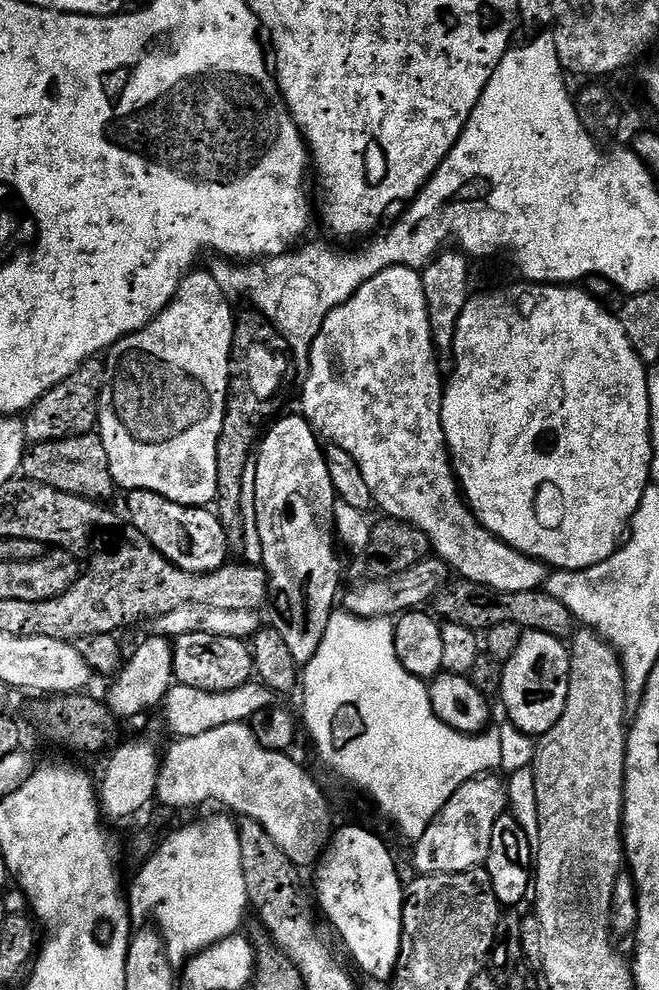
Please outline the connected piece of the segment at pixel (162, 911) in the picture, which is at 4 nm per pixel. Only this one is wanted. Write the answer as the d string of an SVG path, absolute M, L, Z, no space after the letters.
M223 815L208 816L205 820L198 821L197 824L188 824L185 828L180 828L177 832L170 833L165 840L162 840L159 847L153 852L152 857L139 865L140 873L137 874L136 881L130 884L130 915L133 921L140 922L143 916L153 916L156 919L154 921L155 927L160 935L164 937L164 949L168 955L168 960L173 966L183 966L202 950L206 950L226 938L237 935L243 929L240 927L244 924L244 915L249 915L250 912L248 895L246 894L246 877L242 875L242 850L238 847L238 824L231 815Z

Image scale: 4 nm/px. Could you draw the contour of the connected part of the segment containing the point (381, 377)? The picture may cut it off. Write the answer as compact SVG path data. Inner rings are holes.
M415 268L382 270L374 278L370 278L370 282L366 282L366 286L358 289L347 302L335 308L326 318L324 328L318 330L318 338L314 338L306 361L308 377L304 380L302 415L308 420L318 437L340 447L358 462L358 470L362 470L362 478L366 478L366 486L370 486L373 505L377 509L381 508L384 511L381 513L385 517L401 520L422 530L422 534L426 534L431 551L443 560L459 579L468 580L471 584L480 584L483 588L493 588L496 592L534 592L543 589L550 575L549 569L539 560L514 550L506 542L502 542L497 536L487 532L476 520L476 515L468 507L468 501L464 499L456 473L452 471L452 458L448 454L446 434L442 430L442 402L444 401L446 380L445 377L440 377L440 364L436 359L438 359L438 353L430 330L430 310L424 293L423 275Z

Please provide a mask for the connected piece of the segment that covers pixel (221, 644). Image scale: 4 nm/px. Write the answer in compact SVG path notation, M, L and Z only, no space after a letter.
M186 634L175 637L173 650L175 683L194 686L194 690L229 692L253 679L252 649L238 638L222 638L214 634Z

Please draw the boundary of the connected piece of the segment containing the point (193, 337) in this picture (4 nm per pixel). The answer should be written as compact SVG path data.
M193 270L180 283L176 296L166 310L158 314L142 330L133 336L123 336L106 356L106 379L104 393L100 396L98 435L106 446L106 458L110 458L110 474L121 489L133 492L153 492L170 502L178 502L187 508L202 508L211 505L218 490L218 434L222 434L222 422L228 405L228 385L232 374L232 339L236 333L236 320L232 316L233 301L222 294L222 286L213 278L211 271Z

